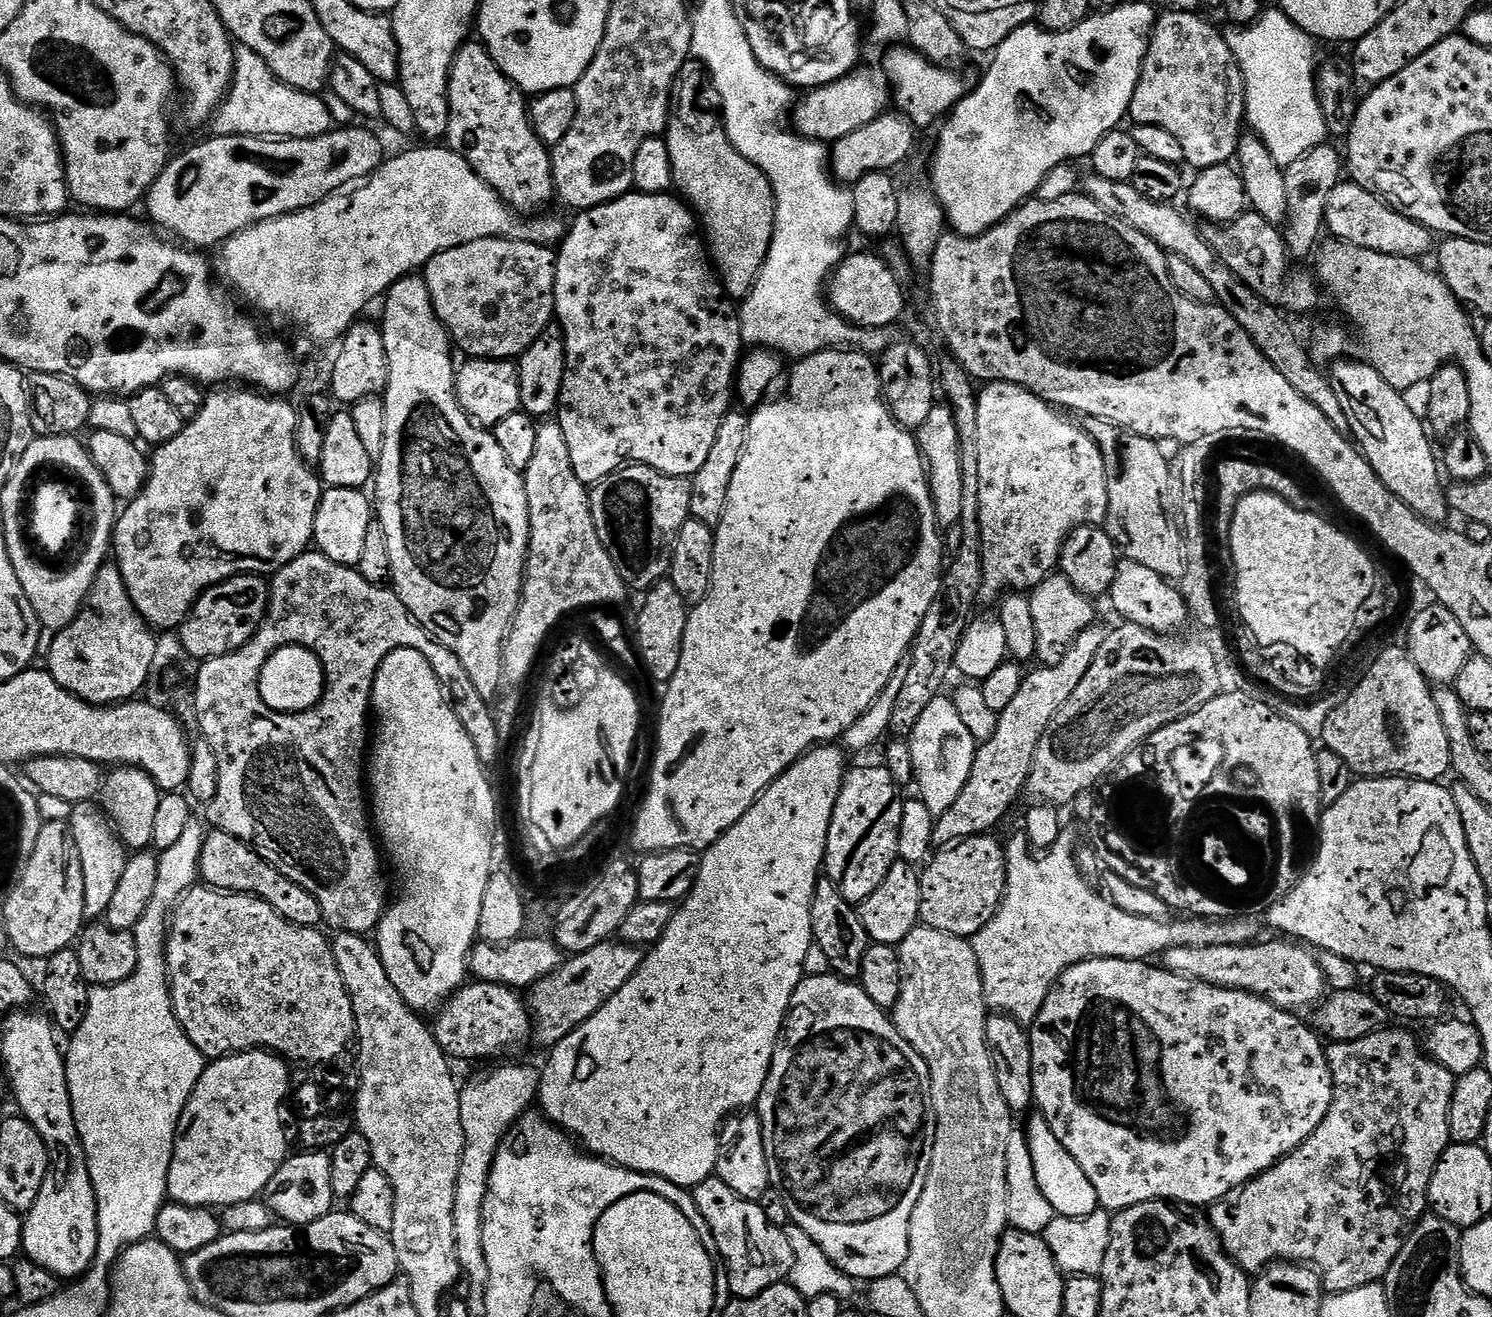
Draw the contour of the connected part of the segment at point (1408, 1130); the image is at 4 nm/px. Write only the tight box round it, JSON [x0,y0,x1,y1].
[1207,1026,1458,1294]

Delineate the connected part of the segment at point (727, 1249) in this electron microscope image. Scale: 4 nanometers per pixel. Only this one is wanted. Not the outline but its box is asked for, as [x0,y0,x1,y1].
[691,1174,794,1299]

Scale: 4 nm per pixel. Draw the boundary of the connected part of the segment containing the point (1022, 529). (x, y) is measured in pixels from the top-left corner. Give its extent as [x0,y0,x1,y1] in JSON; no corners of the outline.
[976,380,1108,601]

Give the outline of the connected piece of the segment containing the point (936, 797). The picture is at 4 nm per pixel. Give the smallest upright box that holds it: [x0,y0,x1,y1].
[910,702,978,816]

